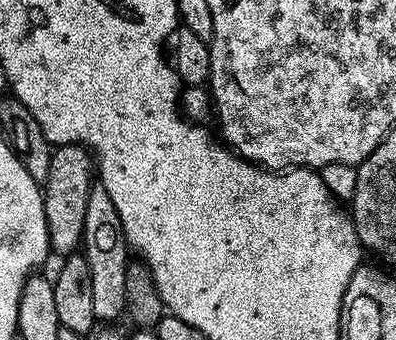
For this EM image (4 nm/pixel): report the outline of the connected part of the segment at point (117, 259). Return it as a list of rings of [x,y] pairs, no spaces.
[[[101,181],[95,182],[88,193],[88,206],[84,208],[84,233],[80,244],[86,264],[92,273],[92,309],[96,309],[96,320],[122,319],[125,312],[125,273],[128,266],[126,234],[108,197],[108,189]]]

